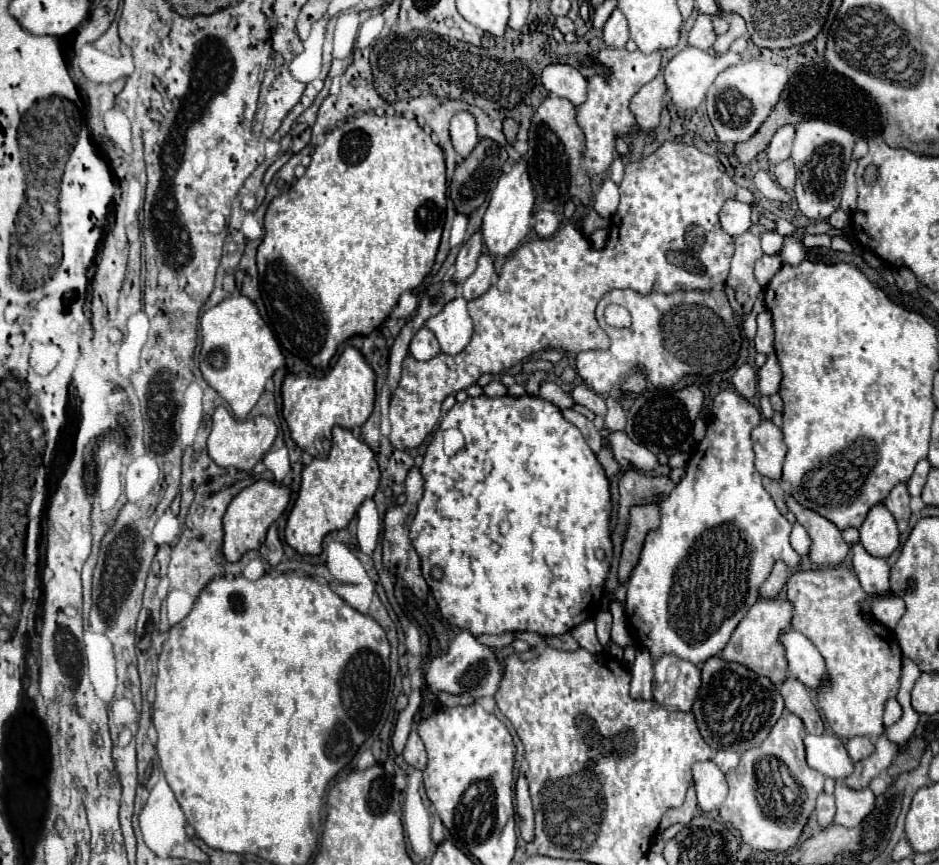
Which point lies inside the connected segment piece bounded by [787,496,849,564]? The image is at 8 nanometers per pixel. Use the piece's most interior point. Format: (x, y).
(827, 547)

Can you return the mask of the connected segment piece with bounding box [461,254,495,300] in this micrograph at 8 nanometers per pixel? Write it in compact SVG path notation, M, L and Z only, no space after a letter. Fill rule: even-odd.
M483 254L479 258L479 264L477 264L477 270L463 282L461 286L461 296L465 300L473 300L473 298L479 298L481 294L485 294L491 286L491 278L493 278L493 258L489 254Z

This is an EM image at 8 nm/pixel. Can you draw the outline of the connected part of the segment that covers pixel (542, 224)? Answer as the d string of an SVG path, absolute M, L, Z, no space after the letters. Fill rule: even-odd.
M545 210L535 212L535 232L539 238L553 236L557 228L559 228L559 220L553 212L545 212Z

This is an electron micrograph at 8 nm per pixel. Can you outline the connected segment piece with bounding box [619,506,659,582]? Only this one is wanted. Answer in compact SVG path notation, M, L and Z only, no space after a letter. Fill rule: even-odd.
M633 506L631 522L629 522L627 536L623 542L621 562L619 562L619 580L625 582L639 562L641 548L649 530L659 526L659 506Z

